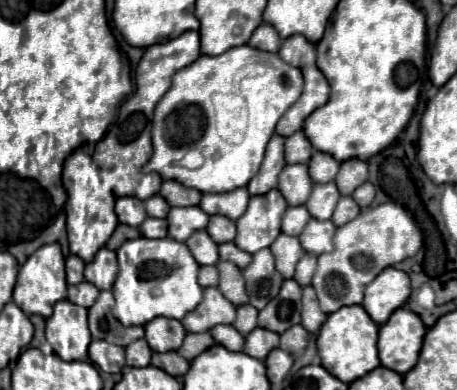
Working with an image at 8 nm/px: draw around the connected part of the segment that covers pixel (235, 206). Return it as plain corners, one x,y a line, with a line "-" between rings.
235,188
223,194
203,194
199,206
207,210
207,214
221,214
231,220
237,220
239,216
245,214
247,202
249,202
247,188

